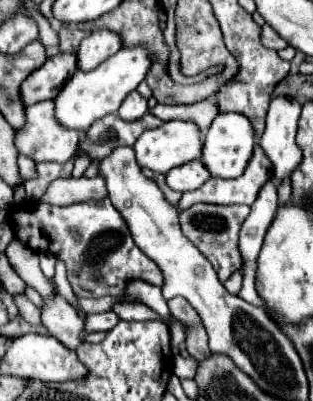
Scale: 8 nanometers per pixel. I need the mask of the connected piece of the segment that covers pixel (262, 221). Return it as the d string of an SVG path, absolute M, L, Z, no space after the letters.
M269 179L261 187L255 203L251 205L251 213L245 219L239 235L239 251L243 255L243 287L239 291L239 297L259 307L263 307L263 301L255 291L255 267L257 267L255 261L257 261L265 231L271 225L275 213L277 213L277 187Z

